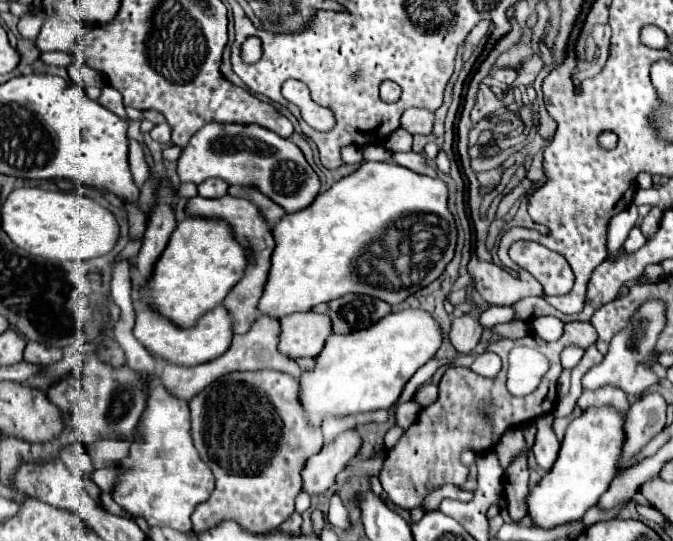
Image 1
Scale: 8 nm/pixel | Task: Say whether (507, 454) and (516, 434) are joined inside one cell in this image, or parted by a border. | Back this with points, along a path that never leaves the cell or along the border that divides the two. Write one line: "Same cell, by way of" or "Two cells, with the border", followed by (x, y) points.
Same cell, by way of (514, 444)

